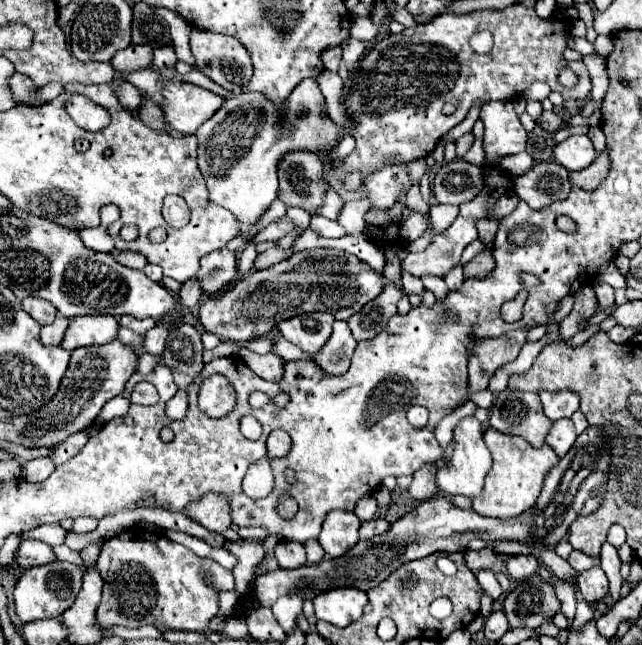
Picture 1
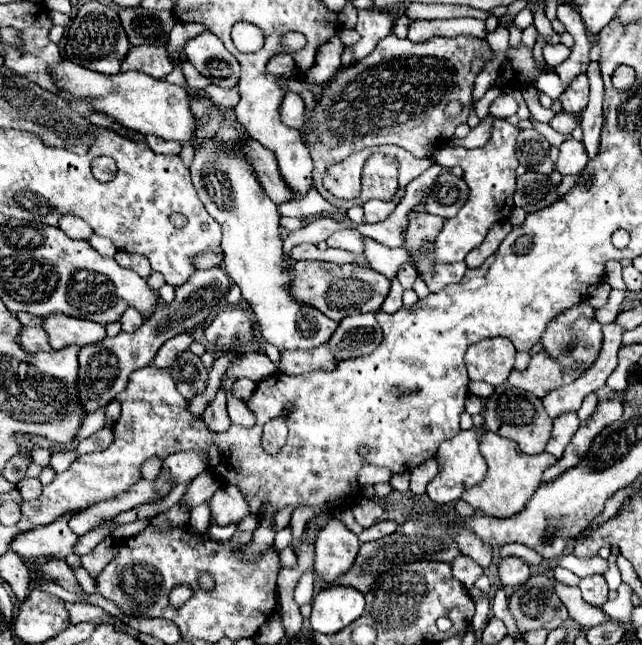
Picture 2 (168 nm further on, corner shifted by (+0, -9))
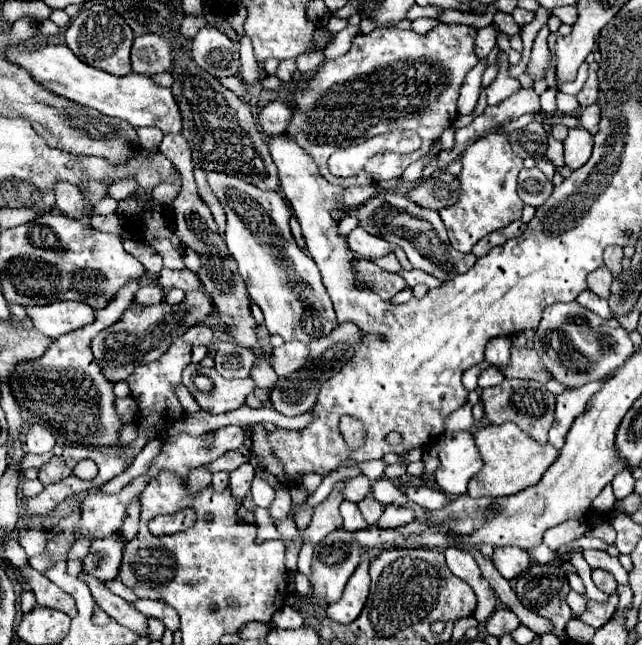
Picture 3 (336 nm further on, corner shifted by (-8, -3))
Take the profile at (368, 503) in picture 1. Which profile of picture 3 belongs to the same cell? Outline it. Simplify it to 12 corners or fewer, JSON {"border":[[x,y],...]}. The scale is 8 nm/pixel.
{"border":[[372,495],[358,503],[368,525],[380,519],[382,505]]}

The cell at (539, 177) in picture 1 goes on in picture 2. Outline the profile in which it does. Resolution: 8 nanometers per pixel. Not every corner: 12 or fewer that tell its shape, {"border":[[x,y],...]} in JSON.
{"border":[[548,175],[516,179],[516,207],[534,213],[558,199]]}

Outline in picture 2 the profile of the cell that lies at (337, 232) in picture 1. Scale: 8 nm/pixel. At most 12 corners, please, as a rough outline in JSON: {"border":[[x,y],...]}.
{"border":[[356,229],[338,231],[328,247],[364,253],[364,237]]}

